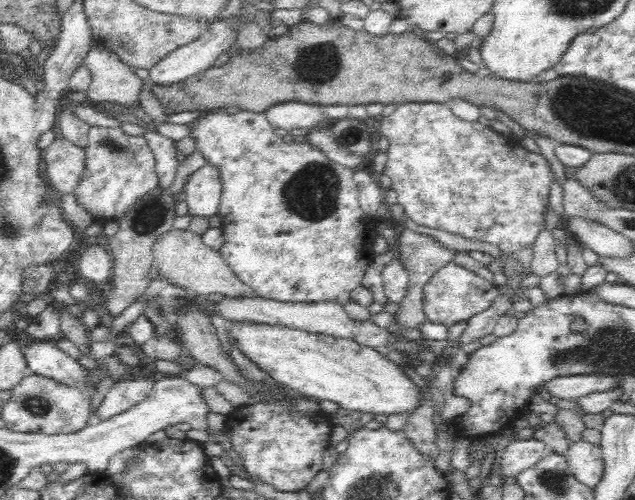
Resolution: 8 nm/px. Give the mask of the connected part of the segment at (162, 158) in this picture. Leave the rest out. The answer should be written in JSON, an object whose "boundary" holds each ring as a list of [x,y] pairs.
{"boundary":[[[149,128],[144,129],[143,137],[153,156],[153,167],[158,177],[158,184],[161,187],[169,187],[175,179],[177,166],[180,164],[176,156],[175,142]]]}

